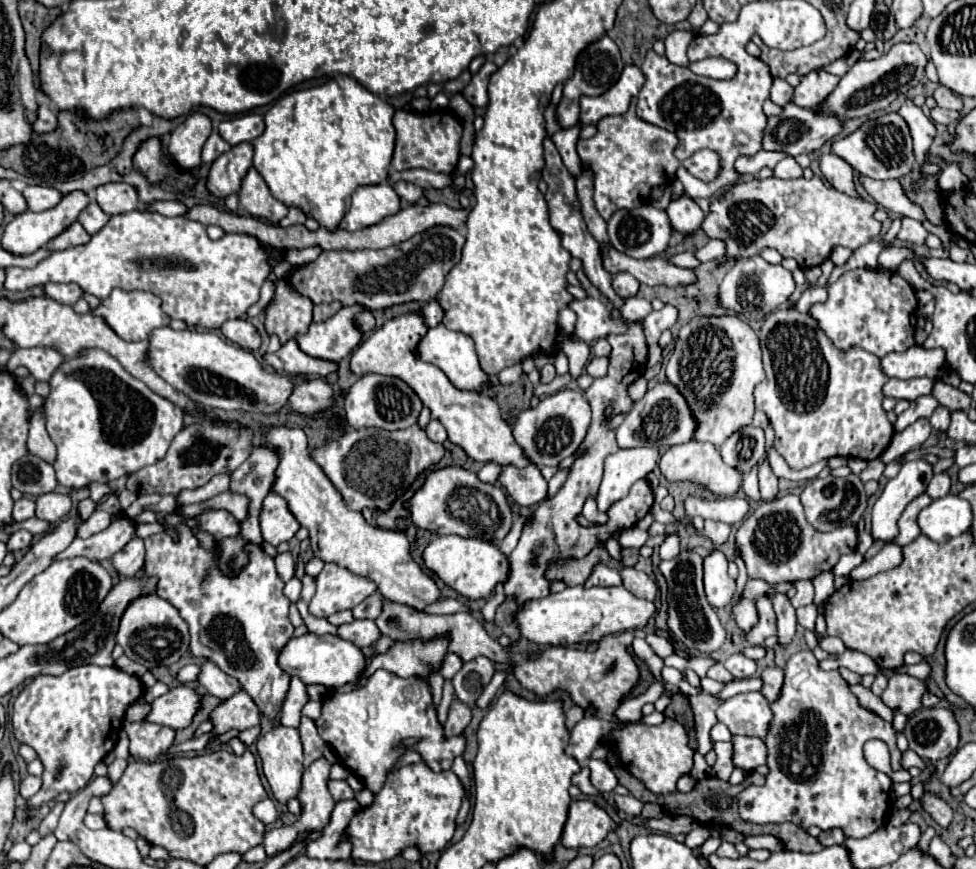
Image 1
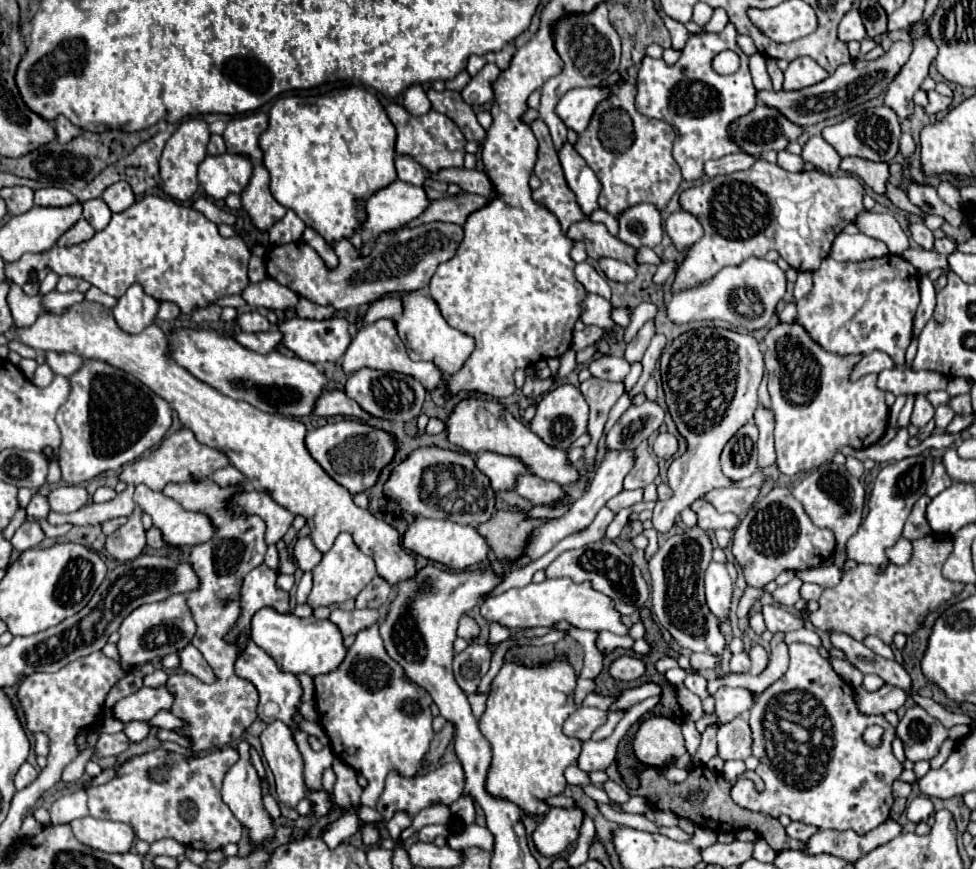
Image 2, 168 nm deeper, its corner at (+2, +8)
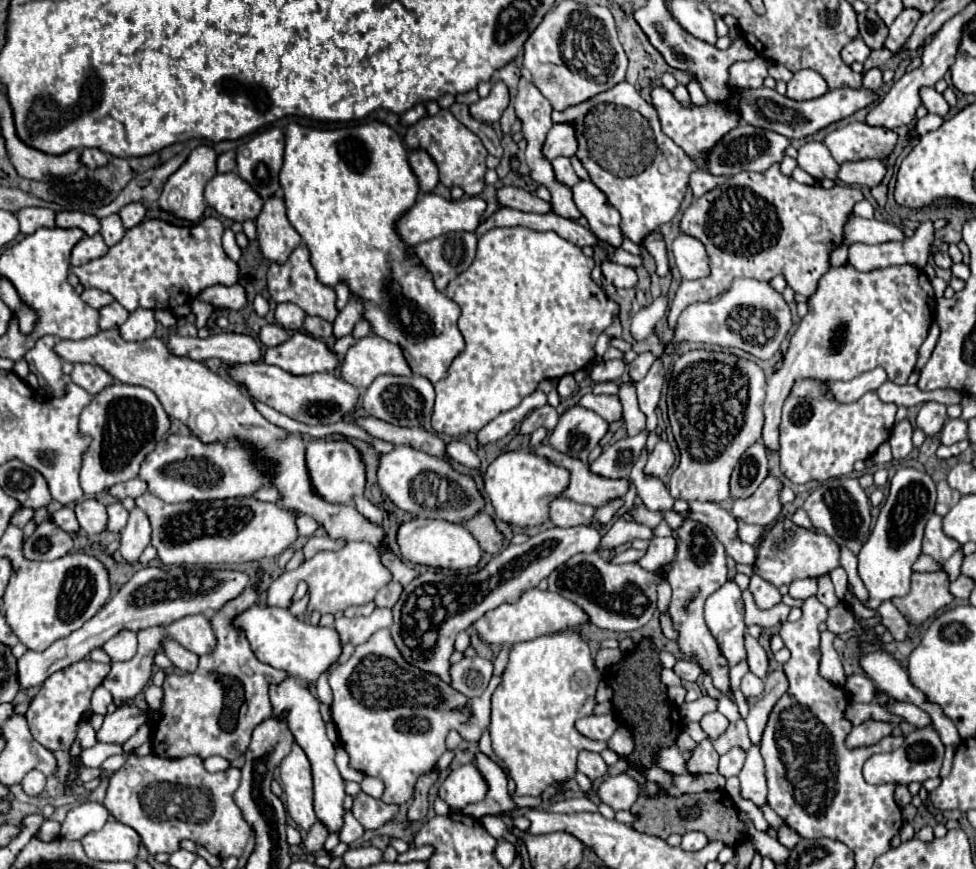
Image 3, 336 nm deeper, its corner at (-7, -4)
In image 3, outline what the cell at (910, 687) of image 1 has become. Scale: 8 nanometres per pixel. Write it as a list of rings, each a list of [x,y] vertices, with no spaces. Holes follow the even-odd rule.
[[[867,719],[861,725],[851,729],[851,733],[847,737],[847,745],[849,747],[861,747],[861,745],[877,743],[881,737],[889,735],[895,727],[897,727],[897,723],[893,723],[893,721],[873,721],[873,719]]]

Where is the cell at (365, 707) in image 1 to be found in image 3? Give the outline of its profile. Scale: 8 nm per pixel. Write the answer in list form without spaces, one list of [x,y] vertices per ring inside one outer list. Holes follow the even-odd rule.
[[[389,629],[377,631],[367,643],[355,649],[347,663],[337,665],[329,673],[333,691],[331,717],[341,737],[339,741],[349,753],[349,767],[379,777],[385,783],[383,803],[407,803],[413,797],[417,777],[441,757],[445,737],[451,729],[457,729],[469,741],[481,737],[481,731],[489,725],[491,695],[499,683],[501,675],[495,675],[481,697],[469,699],[435,675],[409,665],[395,647]]]

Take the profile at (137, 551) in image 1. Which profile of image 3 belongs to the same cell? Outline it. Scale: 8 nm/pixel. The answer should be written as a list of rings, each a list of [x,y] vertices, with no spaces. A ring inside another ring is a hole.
[[[133,509],[129,513],[129,521],[127,521],[127,527],[121,531],[121,547],[119,547],[119,553],[121,557],[135,565],[141,557],[141,553],[145,551],[145,547],[151,543],[149,539],[151,535],[151,527],[149,527],[149,519],[147,515],[141,511],[141,509]]]

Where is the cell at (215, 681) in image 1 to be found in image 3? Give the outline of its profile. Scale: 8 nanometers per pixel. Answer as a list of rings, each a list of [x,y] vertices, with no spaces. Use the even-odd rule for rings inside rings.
[[[163,641],[163,647],[165,647],[165,655],[173,661],[175,667],[183,669],[185,673],[197,669],[197,659],[199,657],[193,655],[191,651],[183,649],[179,643],[175,643],[175,641]]]

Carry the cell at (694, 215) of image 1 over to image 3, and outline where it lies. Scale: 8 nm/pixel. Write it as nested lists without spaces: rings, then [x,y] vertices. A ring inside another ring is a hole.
[[[679,233],[673,241],[673,255],[683,279],[699,279],[709,275],[709,257],[699,239]]]

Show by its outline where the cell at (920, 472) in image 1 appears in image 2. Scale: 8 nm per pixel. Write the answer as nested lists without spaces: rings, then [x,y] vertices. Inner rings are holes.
[[[924,455],[894,461],[878,473],[868,501],[868,515],[862,521],[858,533],[848,541],[848,559],[856,563],[876,565],[880,571],[884,571],[890,565],[886,557],[886,549],[892,547],[902,537],[902,527],[906,523],[906,517],[910,515],[914,503],[924,495],[930,475],[932,475],[932,459]]]

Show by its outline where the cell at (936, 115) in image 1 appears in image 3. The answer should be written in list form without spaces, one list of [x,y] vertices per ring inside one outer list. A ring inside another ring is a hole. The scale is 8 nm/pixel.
[[[933,87],[921,89],[921,101],[923,101],[923,105],[927,107],[929,113],[935,113],[935,115],[941,115],[941,117],[945,117],[951,109],[949,103],[943,99],[943,95],[939,95]]]

